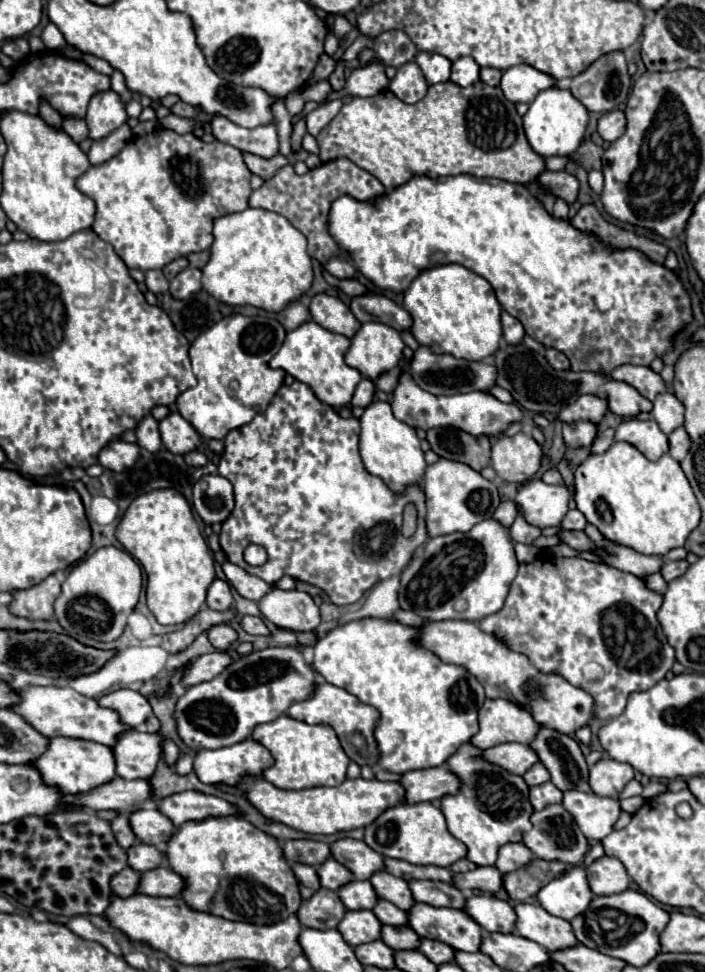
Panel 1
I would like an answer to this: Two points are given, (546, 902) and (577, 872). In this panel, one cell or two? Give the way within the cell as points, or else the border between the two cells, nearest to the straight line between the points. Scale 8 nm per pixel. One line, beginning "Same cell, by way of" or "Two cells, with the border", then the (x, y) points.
Same cell, by way of (560, 889)

